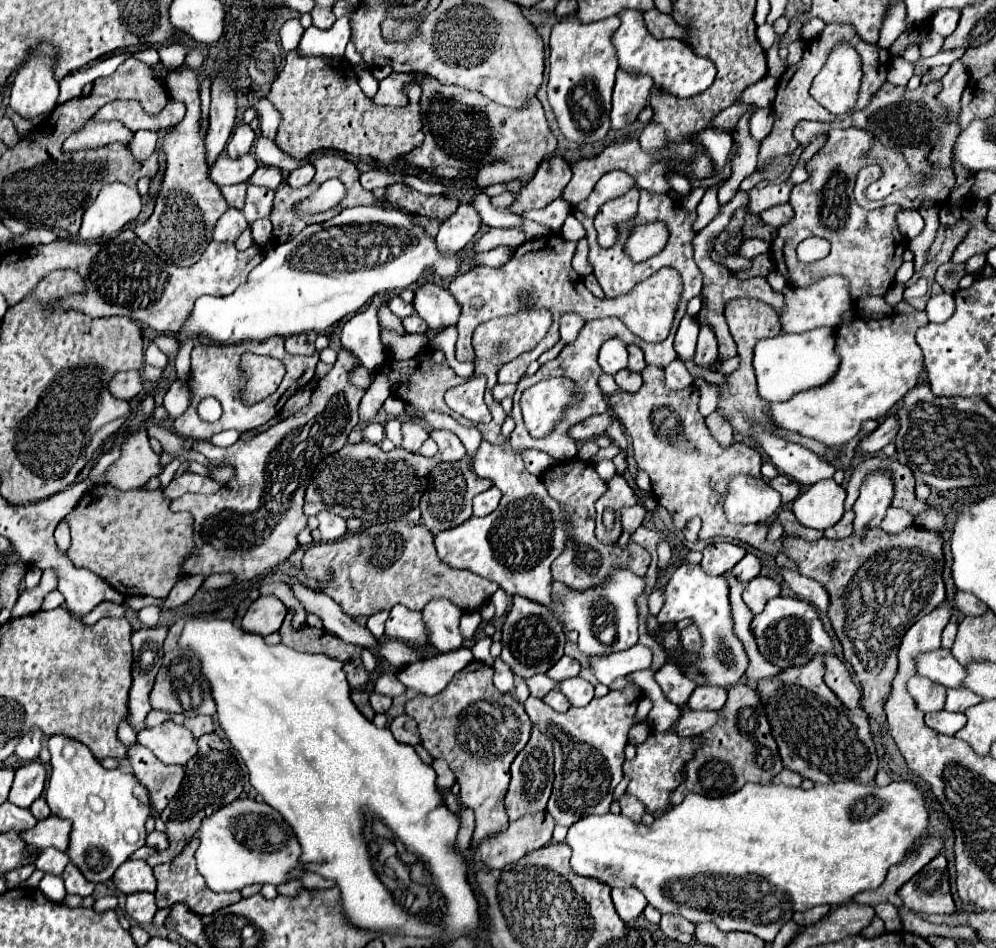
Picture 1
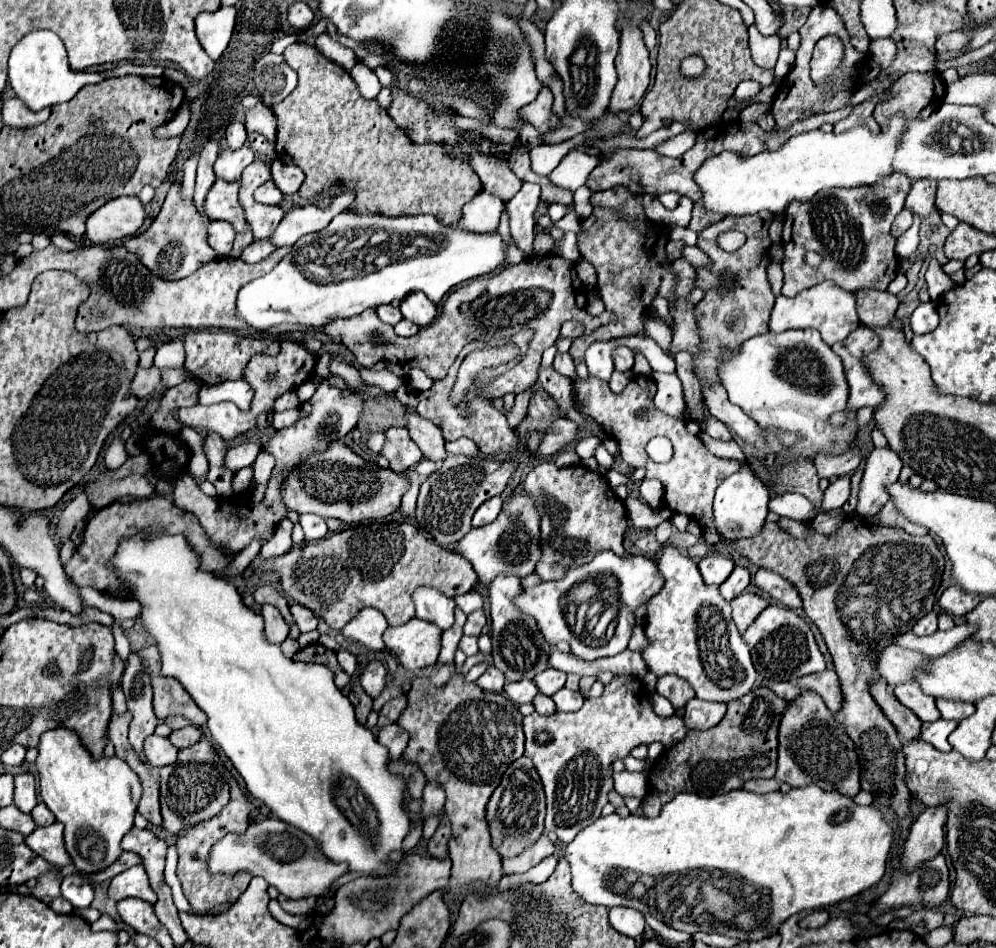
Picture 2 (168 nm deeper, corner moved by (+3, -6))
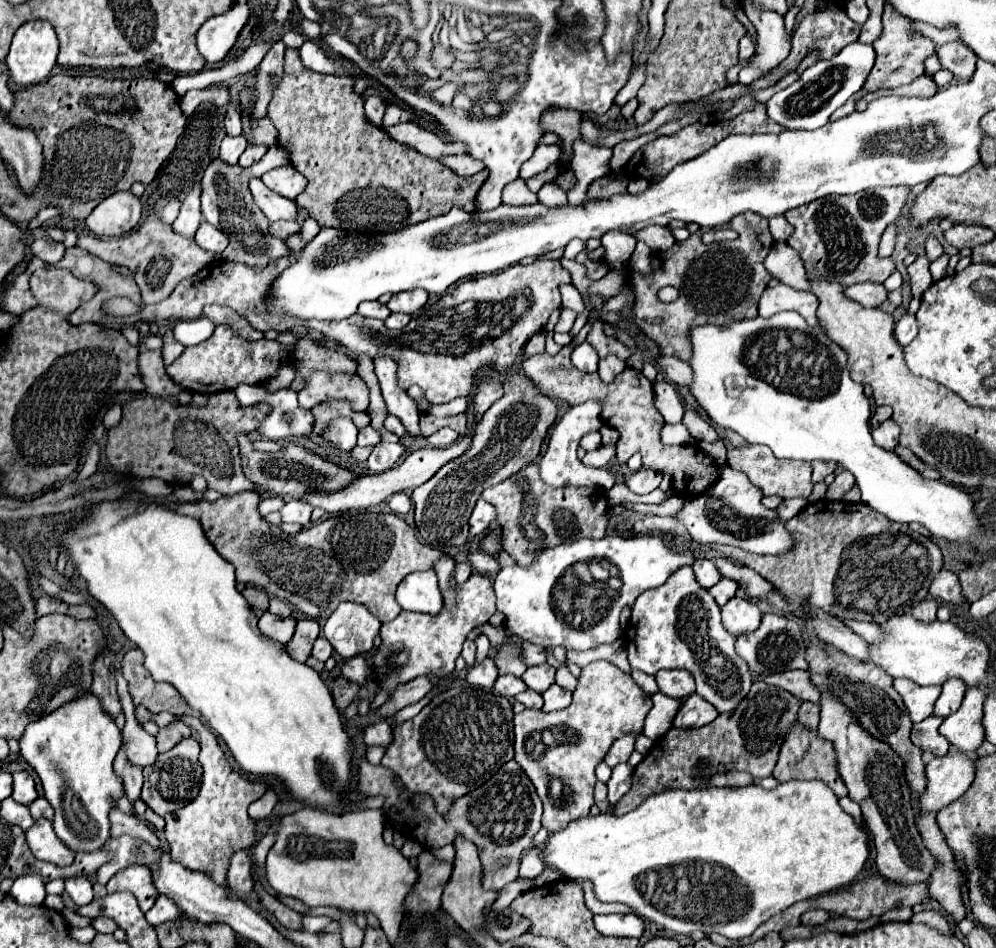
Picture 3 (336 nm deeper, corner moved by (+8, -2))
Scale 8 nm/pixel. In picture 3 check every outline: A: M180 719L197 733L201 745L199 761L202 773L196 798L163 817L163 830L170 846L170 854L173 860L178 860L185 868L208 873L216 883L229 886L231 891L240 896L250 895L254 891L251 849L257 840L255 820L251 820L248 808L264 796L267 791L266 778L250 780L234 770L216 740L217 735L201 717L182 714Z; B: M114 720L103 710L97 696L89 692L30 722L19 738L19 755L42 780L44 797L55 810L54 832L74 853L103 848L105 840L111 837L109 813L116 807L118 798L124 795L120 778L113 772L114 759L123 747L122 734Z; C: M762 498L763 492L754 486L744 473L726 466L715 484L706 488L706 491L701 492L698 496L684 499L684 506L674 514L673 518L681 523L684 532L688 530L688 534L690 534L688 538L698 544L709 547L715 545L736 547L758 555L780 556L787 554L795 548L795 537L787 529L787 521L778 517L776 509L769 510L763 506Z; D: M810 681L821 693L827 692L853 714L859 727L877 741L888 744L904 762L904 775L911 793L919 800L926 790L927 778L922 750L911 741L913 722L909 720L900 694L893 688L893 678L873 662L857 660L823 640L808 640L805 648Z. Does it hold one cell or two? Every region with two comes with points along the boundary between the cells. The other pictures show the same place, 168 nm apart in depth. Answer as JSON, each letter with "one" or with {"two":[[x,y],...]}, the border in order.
{"A":{"two":[[250,849],[238,849],[230,857],[225,876],[227,884]]},"B":"one","C":"one","D":"one"}

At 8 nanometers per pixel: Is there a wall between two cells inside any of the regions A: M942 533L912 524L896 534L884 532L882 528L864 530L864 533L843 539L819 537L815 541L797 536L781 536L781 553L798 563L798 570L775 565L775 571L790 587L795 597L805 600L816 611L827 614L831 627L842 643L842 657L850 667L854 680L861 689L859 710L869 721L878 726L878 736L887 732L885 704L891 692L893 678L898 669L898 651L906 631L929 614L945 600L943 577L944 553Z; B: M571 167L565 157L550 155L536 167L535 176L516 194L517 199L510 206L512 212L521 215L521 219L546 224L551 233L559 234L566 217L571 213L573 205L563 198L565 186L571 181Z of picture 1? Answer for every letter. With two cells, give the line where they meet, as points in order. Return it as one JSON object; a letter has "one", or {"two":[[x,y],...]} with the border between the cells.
{"A":{"two":[[798,569],[803,575],[815,579],[827,592],[828,608],[826,613]]},"B":{"two":[[562,197],[554,199],[546,207],[526,209],[521,215]]}}

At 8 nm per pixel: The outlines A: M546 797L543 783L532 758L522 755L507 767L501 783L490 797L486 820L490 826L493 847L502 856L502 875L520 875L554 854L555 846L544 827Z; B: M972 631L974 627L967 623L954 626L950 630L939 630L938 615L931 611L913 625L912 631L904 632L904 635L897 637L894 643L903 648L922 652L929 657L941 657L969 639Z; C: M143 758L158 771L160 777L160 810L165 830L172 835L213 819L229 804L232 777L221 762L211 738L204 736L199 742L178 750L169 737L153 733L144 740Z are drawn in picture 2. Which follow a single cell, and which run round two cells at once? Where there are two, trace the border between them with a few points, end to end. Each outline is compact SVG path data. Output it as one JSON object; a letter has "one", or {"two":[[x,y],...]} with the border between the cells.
{"A":{"two":[[544,829],[532,843],[516,855],[502,857]]},"B":{"two":[[938,629],[922,636],[913,634],[912,631]]},"C":{"two":[[179,750],[174,763],[162,765],[157,770]]}}

